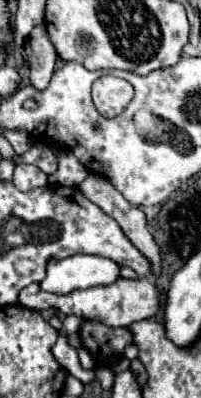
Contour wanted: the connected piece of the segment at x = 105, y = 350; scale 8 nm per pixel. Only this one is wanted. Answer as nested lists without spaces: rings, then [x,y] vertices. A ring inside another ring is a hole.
[[[83,321],[79,329],[81,345],[95,357],[99,367],[111,367],[123,357],[123,351],[133,341],[133,333],[127,327],[107,327],[95,321]]]

